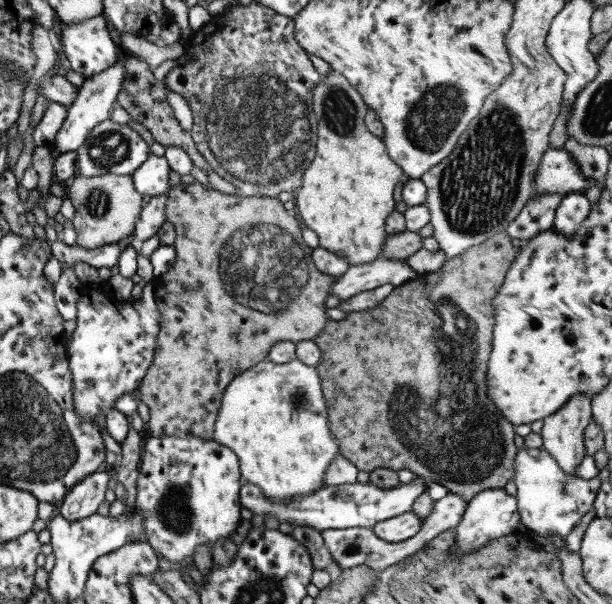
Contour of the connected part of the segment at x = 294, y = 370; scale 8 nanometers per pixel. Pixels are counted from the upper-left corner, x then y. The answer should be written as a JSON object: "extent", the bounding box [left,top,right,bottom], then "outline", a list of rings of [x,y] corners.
{"extent":[213,359,341,499],"outline":[[[298,359],[286,364],[264,360],[235,376],[223,392],[218,414],[213,440],[236,454],[244,482],[260,487],[270,499],[303,497],[324,488],[326,470],[330,462],[341,454],[340,443],[328,423],[320,373],[316,366],[308,366]]]}

